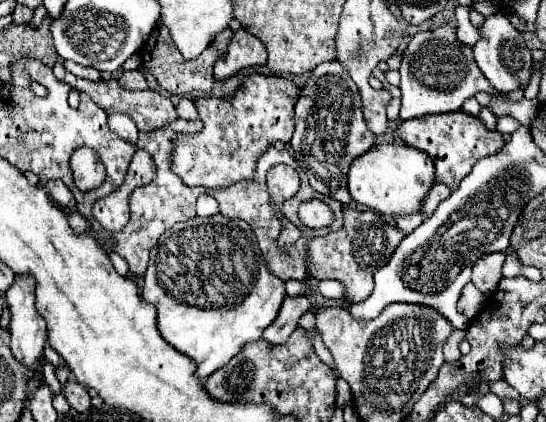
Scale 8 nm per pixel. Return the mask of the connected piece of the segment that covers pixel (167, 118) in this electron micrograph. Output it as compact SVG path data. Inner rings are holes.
M61 61L55 63L53 73L55 73L57 79L67 81L71 87L77 87L79 91L87 93L87 95L89 95L101 109L105 109L107 113L125 113L125 115L129 115L129 117L137 123L137 129L139 129L141 133L149 133L149 131L163 129L163 127L167 127L171 121L179 119L179 115L177 115L171 99L165 97L165 95L161 95L161 93L157 93L157 91L151 91L151 89L145 89L145 91L129 91L129 89L123 89L117 79L107 79L107 81L101 79L101 81L97 81L97 83L95 83L95 81L89 81L89 79L81 79L81 77L75 77L73 73L69 73L69 71L63 67Z

